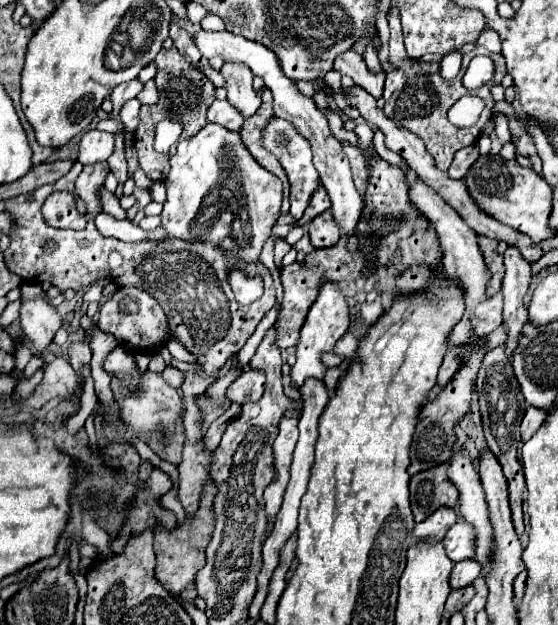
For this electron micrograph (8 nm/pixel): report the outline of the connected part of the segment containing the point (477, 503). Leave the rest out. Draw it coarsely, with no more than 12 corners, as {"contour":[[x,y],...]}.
{"contour":[[454,449],[450,479],[460,491],[458,513],[476,527],[474,559],[482,575],[492,531],[480,477],[466,449]]}

